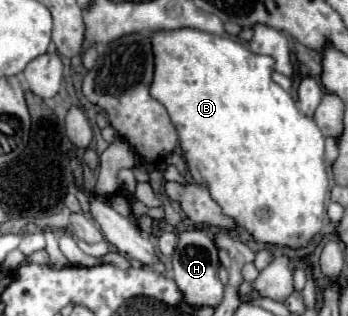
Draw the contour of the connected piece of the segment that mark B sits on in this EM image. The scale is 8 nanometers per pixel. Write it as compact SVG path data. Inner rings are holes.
M199 29L161 31L161 33L153 35L151 41L153 41L153 55L155 55L155 77L151 83L151 97L155 97L157 101L161 101L167 107L169 117L171 117L173 125L177 127L183 157L187 161L193 181L203 185L211 193L213 201L223 209L223 213L227 217L235 219L235 223L241 229L249 231L255 241L269 243L269 245L295 247L295 249L307 247L313 241L313 237L321 231L323 219L325 219L325 199L327 199L327 191L329 191L329 173L327 173L327 163L325 163L325 137L319 131L319 127L315 125L315 121L297 109L293 97L271 79L273 59L251 53L247 49L247 45L243 45L231 37L219 37L219 35L199 31Z

